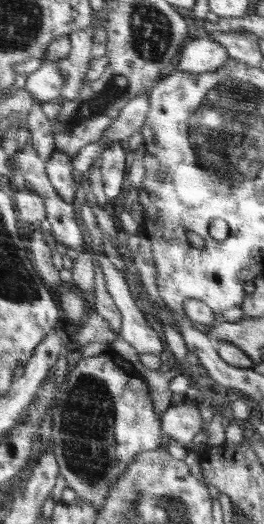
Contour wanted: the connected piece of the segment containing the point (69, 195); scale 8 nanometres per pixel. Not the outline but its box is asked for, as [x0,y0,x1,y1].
[45,150,79,203]

